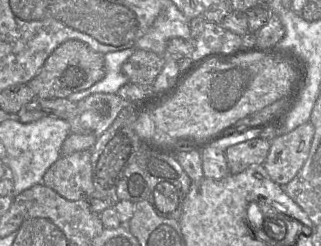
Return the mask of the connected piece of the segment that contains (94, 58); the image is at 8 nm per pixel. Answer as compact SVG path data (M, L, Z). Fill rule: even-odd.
M67 40L51 53L37 75L27 84L36 98L67 98L75 92L90 88L105 76L104 55L82 41Z

